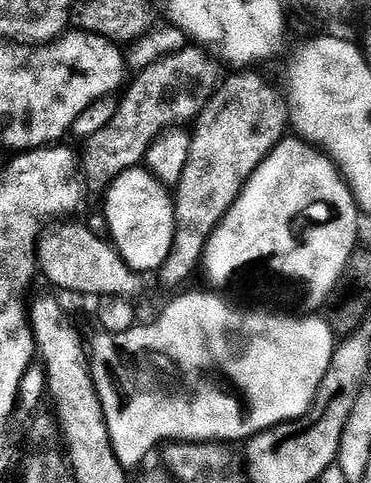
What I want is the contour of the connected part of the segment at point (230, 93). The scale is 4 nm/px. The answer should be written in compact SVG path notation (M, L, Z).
M235 71L231 78L224 80L222 84L220 84L219 88L216 89L215 94L211 96L211 101L206 105L206 107L200 111L198 121L194 122L193 130L195 129L195 133L192 132L190 134L191 146L189 147L189 159L185 163L185 171L181 175L181 179L179 180L179 184L177 188L174 190L173 198L174 198L174 207L175 207L175 238L172 243L172 250L169 251L168 258L165 259L164 265L161 266L157 270L157 277L160 277L161 280L164 281L165 284L168 285L169 288L178 290L180 287L178 285L183 285L187 280L190 279L191 276L194 275L195 269L200 268L203 252L205 251L205 247L207 246L207 240L211 238L213 235L213 231L217 228L217 226L222 223L223 216L225 216L233 206L235 206L235 200L239 198L241 195L241 191L247 185L247 180L252 177L253 174L257 171L257 167L263 162L265 158L269 154L273 152L273 150L279 145L280 141L284 140L288 136L289 133L289 101L286 96L283 97L278 93L277 90L274 89L273 86L270 85L269 82L266 81L265 78L262 77L259 73L251 73L255 71Z

